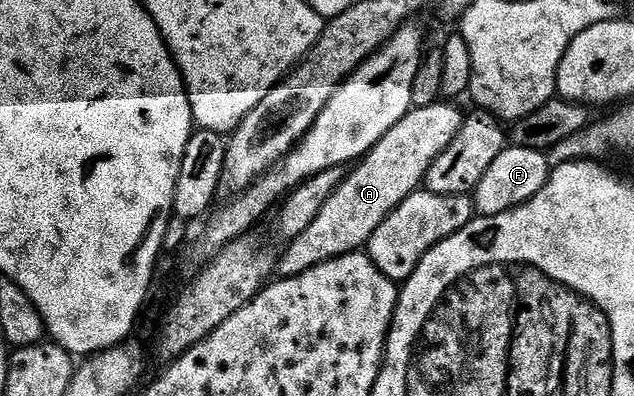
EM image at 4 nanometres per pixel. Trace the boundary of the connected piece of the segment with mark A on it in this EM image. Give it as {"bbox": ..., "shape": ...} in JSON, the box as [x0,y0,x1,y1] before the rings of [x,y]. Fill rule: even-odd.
{"bbox":[279,103,465,277],"shape":[[[436,103],[431,106],[421,106],[419,108],[412,108],[409,113],[405,115],[403,119],[395,127],[388,131],[388,133],[371,149],[367,152],[366,157],[362,158],[362,161],[355,167],[357,168],[352,174],[349,173],[345,178],[339,188],[332,194],[329,200],[324,203],[324,207],[322,207],[317,219],[313,221],[313,225],[307,229],[306,232],[299,234],[296,238],[290,240],[290,243],[287,251],[284,253],[283,257],[280,256],[279,259],[279,271],[283,277],[295,277],[297,274],[303,274],[307,270],[311,270],[313,266],[319,265],[321,262],[331,261],[333,258],[344,257],[344,255],[348,253],[358,252],[361,248],[366,246],[367,241],[373,235],[373,231],[377,231],[377,227],[381,227],[381,223],[383,220],[388,217],[393,210],[399,206],[409,195],[413,195],[417,192],[417,190],[426,182],[427,172],[429,171],[431,165],[436,161],[438,157],[445,150],[448,149],[449,146],[453,143],[457,134],[463,129],[465,124],[465,113],[462,113],[461,110],[458,109],[458,104],[455,103],[447,103],[451,105],[443,105],[443,103]]]}

